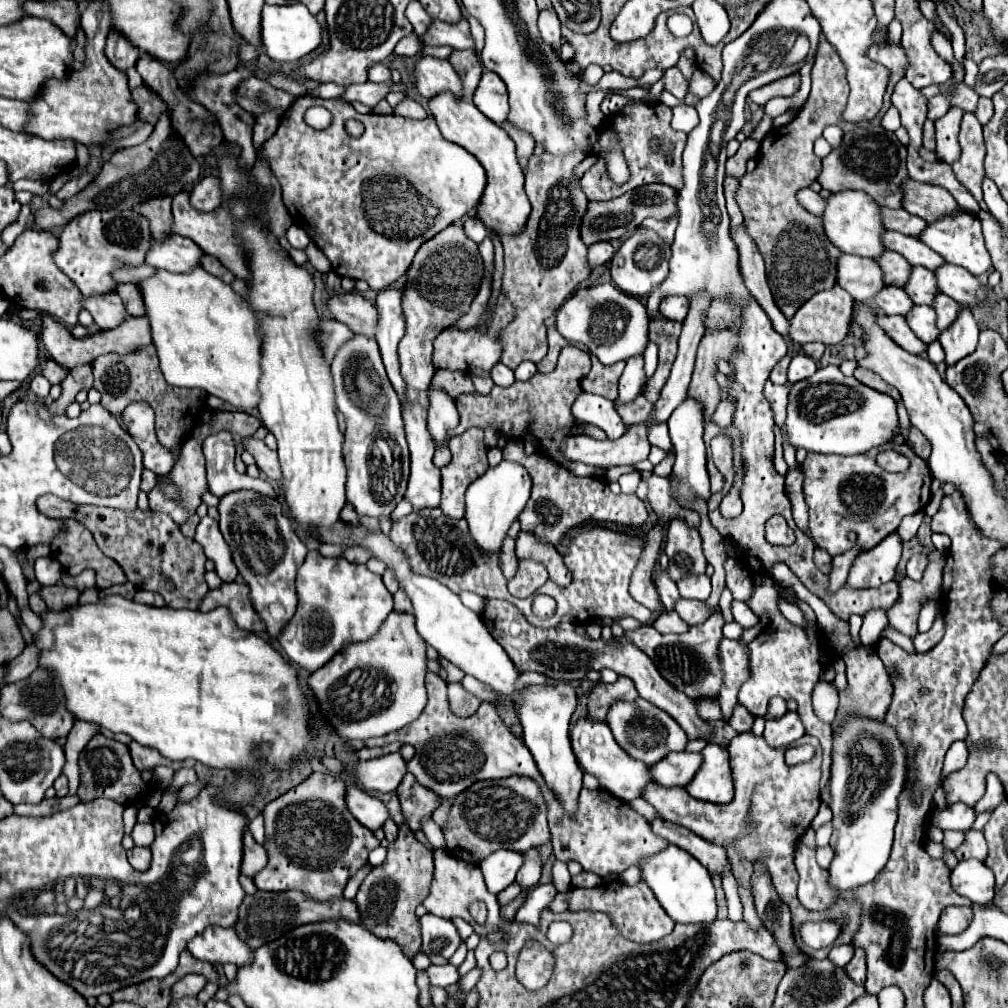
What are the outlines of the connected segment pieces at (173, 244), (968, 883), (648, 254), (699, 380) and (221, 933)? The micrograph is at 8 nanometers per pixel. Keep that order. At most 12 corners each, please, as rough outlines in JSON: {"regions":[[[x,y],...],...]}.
{"regions":[[[189,238],[153,240],[147,264],[191,272],[203,250]],[[979,860],[951,872],[953,890],[973,904],[993,900],[993,872]],[[637,226],[611,260],[613,282],[635,298],[669,276],[671,246]],[[731,330],[699,342],[689,396],[703,404],[705,422],[721,400],[719,360],[739,348]],[[209,926],[187,950],[211,964],[247,966],[253,950],[233,928]]]}

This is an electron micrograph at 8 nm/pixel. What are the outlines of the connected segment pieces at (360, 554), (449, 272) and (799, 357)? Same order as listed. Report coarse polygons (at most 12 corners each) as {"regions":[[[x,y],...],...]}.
{"regions":[[[367,548],[343,552],[349,562],[365,564],[373,554]],[[461,224],[407,272],[398,345],[413,510],[437,508],[427,432],[433,338],[465,312],[483,262]],[[795,354],[791,358],[787,380],[795,384],[811,378],[817,364],[807,354]]]}

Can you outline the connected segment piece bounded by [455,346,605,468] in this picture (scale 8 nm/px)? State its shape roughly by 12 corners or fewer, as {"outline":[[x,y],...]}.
{"outline":[[561,350],[549,374],[457,398],[461,422],[533,442],[567,468],[559,446],[581,430],[571,406],[589,372],[589,354]]}

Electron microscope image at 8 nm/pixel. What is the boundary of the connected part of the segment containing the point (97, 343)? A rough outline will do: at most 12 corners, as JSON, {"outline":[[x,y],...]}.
{"outline":[[51,316],[39,338],[57,364],[75,368],[107,352],[131,354],[153,342],[147,316],[117,330],[73,338]]}

